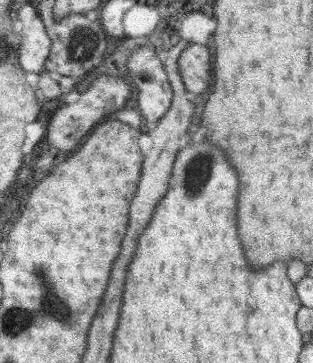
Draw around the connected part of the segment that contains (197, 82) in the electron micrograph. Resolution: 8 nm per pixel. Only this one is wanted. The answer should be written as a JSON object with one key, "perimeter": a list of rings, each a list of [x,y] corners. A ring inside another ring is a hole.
{"perimeter":[[[189,43],[179,54],[178,70],[187,91],[205,96],[211,79],[211,55],[206,45]]]}

